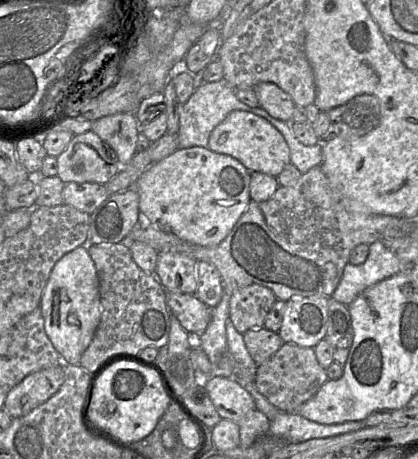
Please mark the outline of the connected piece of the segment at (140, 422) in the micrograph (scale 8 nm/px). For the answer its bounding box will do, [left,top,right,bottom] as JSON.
[90,361,172,442]

